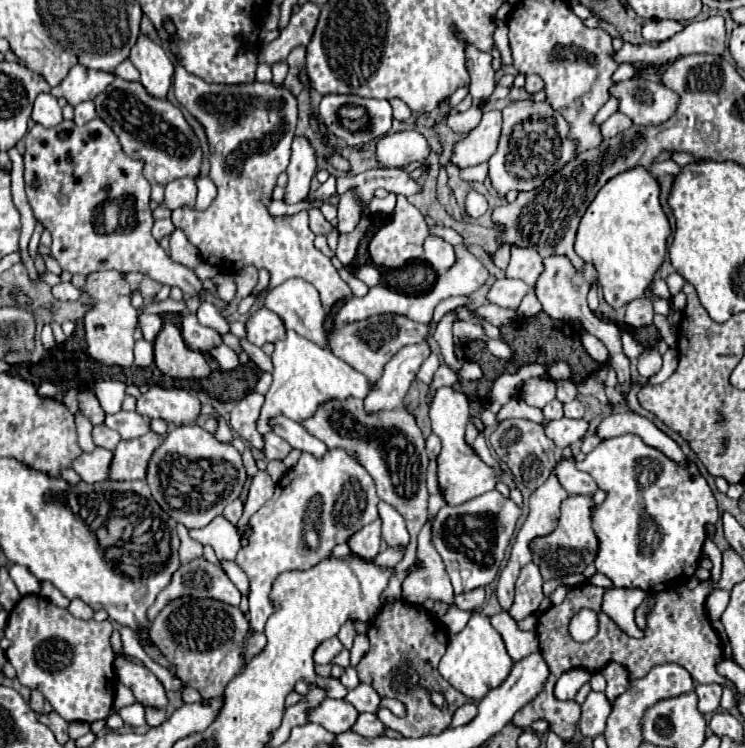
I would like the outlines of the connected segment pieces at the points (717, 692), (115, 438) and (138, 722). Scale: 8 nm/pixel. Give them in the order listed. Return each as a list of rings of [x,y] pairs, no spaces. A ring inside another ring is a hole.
[[[698,684],[696,694],[700,698],[698,710],[702,714],[710,714],[720,706],[720,696],[722,696],[722,686],[720,684]]]
[[[106,424],[94,426],[94,428],[92,428],[92,438],[94,438],[94,444],[96,444],[96,446],[108,448],[108,450],[114,450],[116,444],[120,442],[120,434],[118,434],[116,430],[110,430]]]
[[[136,702],[132,706],[126,706],[126,708],[120,708],[118,714],[122,716],[124,724],[128,724],[128,726],[142,726],[142,724],[146,724],[146,720],[144,720],[144,708],[142,708],[140,702]]]

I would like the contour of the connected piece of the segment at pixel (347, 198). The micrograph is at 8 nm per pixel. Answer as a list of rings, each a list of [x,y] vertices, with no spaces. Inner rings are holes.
[[[346,192],[340,196],[340,204],[338,204],[338,230],[348,234],[356,228],[356,224],[360,222],[360,214],[362,206],[356,200],[356,196],[352,192]]]

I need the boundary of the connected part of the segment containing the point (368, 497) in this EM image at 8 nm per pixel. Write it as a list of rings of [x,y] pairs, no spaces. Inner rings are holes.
[[[328,450],[324,458],[316,458],[312,454],[302,454],[298,464],[286,472],[286,476],[276,484],[274,496],[250,518],[252,534],[248,538],[248,546],[240,548],[236,556],[236,564],[246,572],[250,582],[248,602],[248,634],[256,634],[264,630],[268,616],[272,614],[272,604],[268,600],[274,578],[284,570],[306,570],[330,556],[330,550],[346,542],[356,530],[374,522],[378,518],[376,504],[378,494],[370,474],[356,462],[356,456],[348,450]],[[314,526],[318,532],[318,544],[312,548],[306,544],[306,528]]]

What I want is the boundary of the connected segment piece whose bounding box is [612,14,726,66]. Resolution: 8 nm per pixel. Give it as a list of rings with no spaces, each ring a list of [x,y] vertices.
[[[720,14],[704,18],[704,20],[692,20],[690,24],[686,24],[678,34],[674,34],[668,40],[662,40],[658,44],[652,42],[642,42],[642,44],[632,44],[632,42],[624,42],[620,50],[616,50],[612,54],[612,58],[618,64],[636,64],[636,62],[644,62],[644,64],[668,64],[676,58],[688,56],[688,54],[722,54],[726,48],[726,28],[724,28],[724,18]]]

